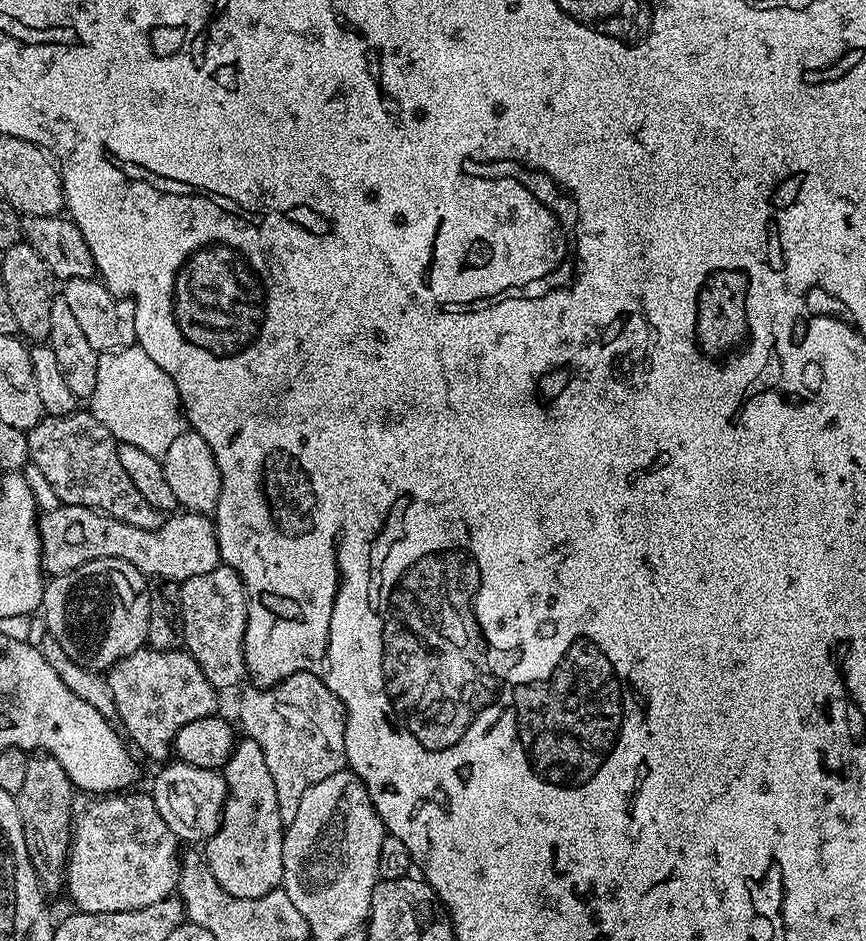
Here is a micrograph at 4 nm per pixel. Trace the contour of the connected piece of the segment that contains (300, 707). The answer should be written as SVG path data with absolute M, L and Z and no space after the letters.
M312 672L290 674L273 688L248 686L240 696L240 724L248 731L245 733L262 746L266 767L270 769L270 778L274 778L274 790L278 793L278 814L285 826L294 822L302 794L306 794L314 782L322 782L322 778L330 778L330 774L345 771L348 759L344 741L347 724L344 703Z

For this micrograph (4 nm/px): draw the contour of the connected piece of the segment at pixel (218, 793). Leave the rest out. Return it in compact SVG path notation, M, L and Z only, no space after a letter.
M168 762L152 780L150 795L154 806L158 806L158 814L162 814L162 822L170 826L177 841L185 842L192 836L192 824L205 837L214 835L220 829L224 814L224 801L228 799L228 784L223 775L214 768L199 768L183 762Z

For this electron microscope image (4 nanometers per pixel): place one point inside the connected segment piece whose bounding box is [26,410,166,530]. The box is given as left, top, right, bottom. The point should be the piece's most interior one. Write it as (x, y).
(78, 457)

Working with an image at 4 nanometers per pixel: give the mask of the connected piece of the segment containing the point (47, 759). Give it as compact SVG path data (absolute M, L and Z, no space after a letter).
M32 754L28 757L26 778L22 790L18 790L16 805L18 818L22 818L22 834L26 838L26 850L34 866L36 883L45 894L52 894L65 887L68 870L68 853L72 851L74 789L66 770L62 770L58 758L51 754Z

